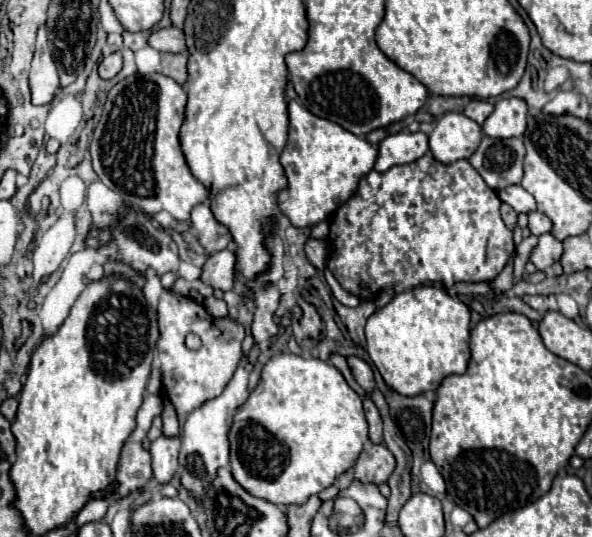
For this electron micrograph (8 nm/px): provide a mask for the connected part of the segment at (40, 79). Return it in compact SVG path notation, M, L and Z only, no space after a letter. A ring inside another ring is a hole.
M46 26L38 28L38 38L36 38L36 50L32 58L32 68L30 68L30 90L32 90L32 102L36 106L50 104L60 88L58 82L58 70L50 54L48 46L48 32Z

